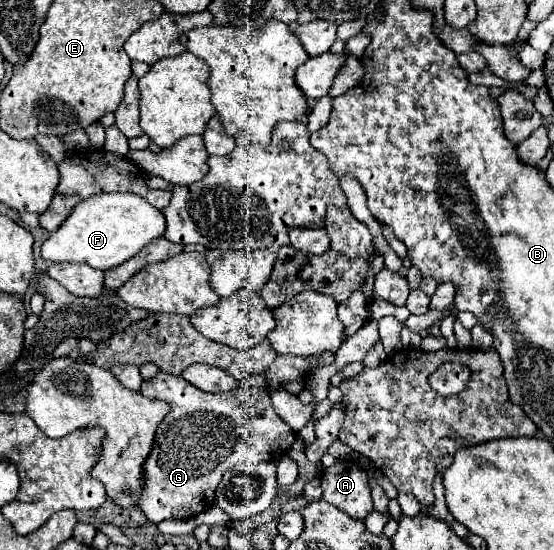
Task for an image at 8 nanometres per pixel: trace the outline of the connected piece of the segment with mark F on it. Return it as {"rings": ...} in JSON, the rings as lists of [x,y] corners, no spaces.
{"rings":[[[105,193],[93,195],[85,203],[79,203],[73,209],[73,215],[65,219],[65,223],[51,233],[51,237],[43,243],[41,255],[53,263],[87,263],[95,269],[107,271],[113,269],[127,259],[135,257],[145,245],[165,233],[165,217],[161,211],[151,207],[145,199],[133,193]]]}

